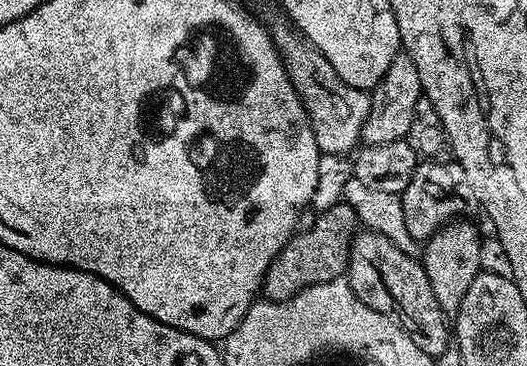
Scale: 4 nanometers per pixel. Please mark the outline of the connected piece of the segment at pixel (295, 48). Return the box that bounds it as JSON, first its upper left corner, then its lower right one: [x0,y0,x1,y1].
[271,19,373,154]

